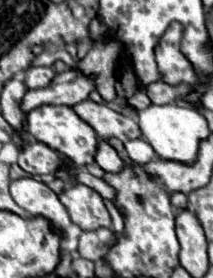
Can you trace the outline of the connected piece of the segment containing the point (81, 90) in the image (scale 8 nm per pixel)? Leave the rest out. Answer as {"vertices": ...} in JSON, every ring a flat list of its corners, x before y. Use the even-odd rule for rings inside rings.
{"vertices":[[66,70,62,74,56,74,52,82,46,88,38,90,26,90,20,110,28,114,30,110,42,106,42,104,66,104,74,106,88,98,88,94,94,90,94,78,84,76,76,70]]}

